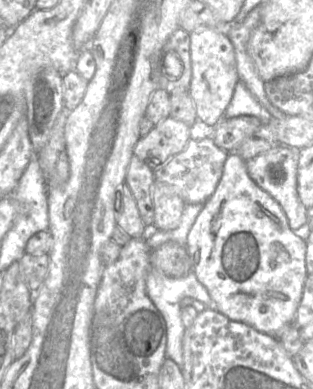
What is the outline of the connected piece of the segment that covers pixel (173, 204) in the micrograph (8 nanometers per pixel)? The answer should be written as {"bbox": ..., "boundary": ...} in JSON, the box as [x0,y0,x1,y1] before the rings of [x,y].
{"bbox":[154,181,185,230],"boundary":[[[154,181],[154,227],[157,230],[175,229],[181,220],[185,201],[167,184]]]}

